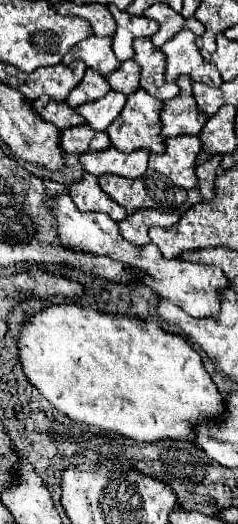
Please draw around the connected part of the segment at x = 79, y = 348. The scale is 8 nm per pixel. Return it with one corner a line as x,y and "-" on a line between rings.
50,305
24,321
18,337
18,357
24,375
40,393
72,421
100,425
106,433
116,433
134,441
190,439
196,421
220,419
222,397
206,373
198,351
178,333
128,315
102,313
80,305

